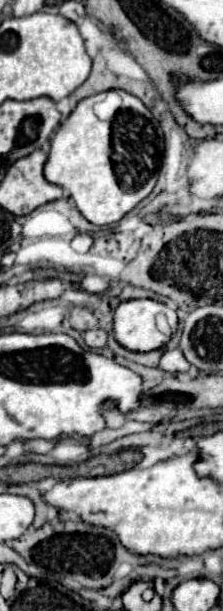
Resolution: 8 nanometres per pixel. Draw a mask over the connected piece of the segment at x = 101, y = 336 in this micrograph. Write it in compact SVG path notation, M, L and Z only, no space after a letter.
M93 329L93 331L85 331L83 333L83 341L87 343L87 347L91 349L103 349L107 345L107 333L103 329Z

